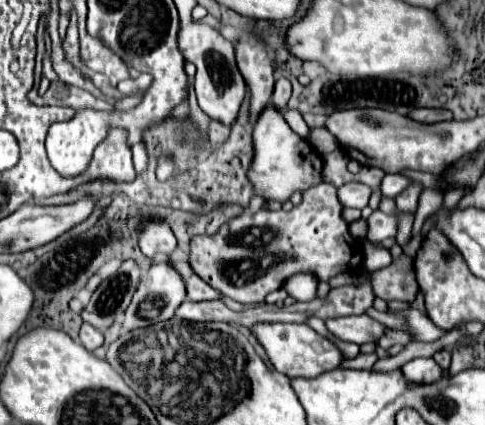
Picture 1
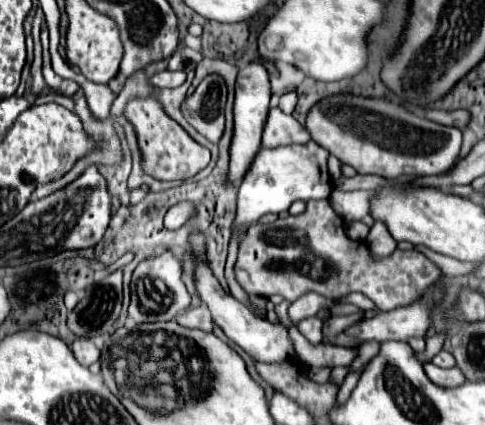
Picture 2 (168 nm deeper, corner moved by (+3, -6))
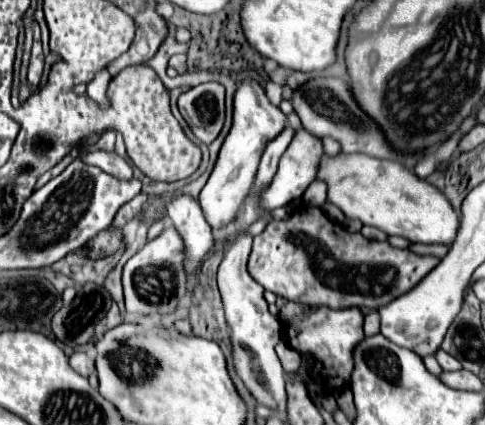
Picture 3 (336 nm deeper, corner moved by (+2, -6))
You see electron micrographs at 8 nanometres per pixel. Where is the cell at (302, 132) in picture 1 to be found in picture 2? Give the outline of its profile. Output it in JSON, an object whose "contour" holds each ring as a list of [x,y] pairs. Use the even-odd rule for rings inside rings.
{"contour":[[[291,91],[280,97],[279,108],[286,114],[292,114],[298,101],[296,91]]]}

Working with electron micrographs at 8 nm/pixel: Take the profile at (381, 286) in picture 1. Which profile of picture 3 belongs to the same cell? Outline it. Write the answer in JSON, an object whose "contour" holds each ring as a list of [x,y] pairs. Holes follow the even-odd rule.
{"contour":[[[301,205],[285,221],[271,219],[265,231],[253,239],[249,273],[267,291],[289,301],[327,305],[331,309],[353,305],[373,309],[411,291],[439,261],[439,257],[417,255],[409,249],[391,247],[389,251],[387,243],[349,233],[343,225],[327,219],[319,207]]]}

